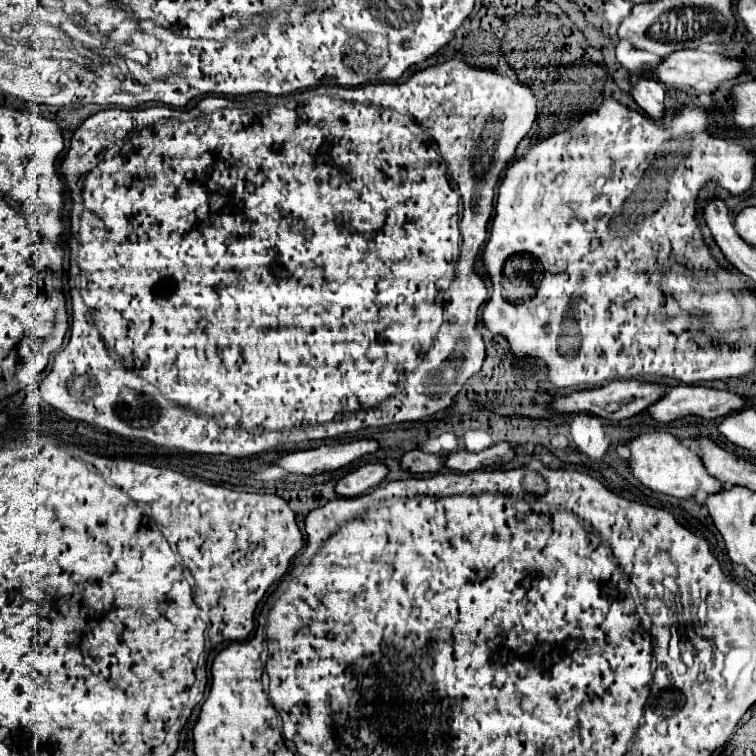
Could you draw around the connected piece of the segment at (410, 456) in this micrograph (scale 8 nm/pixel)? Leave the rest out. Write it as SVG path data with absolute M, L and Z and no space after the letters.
M410 450L400 458L402 470L408 470L412 474L428 474L438 472L442 468L442 456L426 454L422 450Z

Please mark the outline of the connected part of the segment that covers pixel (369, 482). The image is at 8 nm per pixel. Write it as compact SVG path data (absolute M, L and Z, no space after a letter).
M366 464L360 466L354 472L348 472L346 476L342 476L338 480L338 484L334 486L334 492L340 498L352 498L352 496L360 496L366 490L378 486L384 478L386 478L386 466L382 464Z

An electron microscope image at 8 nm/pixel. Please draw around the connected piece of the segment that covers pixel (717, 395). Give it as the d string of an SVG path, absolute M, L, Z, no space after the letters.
M676 386L664 394L658 402L648 406L648 414L652 420L668 424L680 420L684 416L700 416L700 418L720 418L728 416L736 410L742 410L748 400L740 398L728 390L704 388L704 386Z

